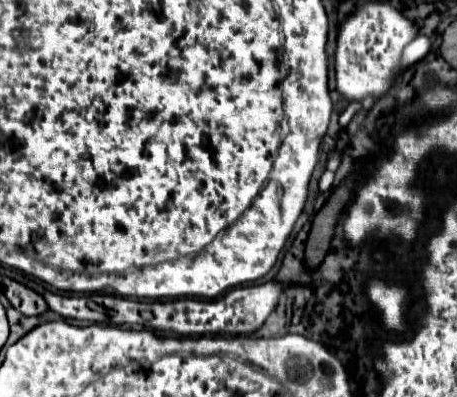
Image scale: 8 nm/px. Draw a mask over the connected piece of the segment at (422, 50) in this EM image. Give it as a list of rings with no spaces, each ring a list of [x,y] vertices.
[[[419,34],[404,49],[401,65],[402,67],[410,67],[423,59],[431,49],[431,39],[425,35]]]

